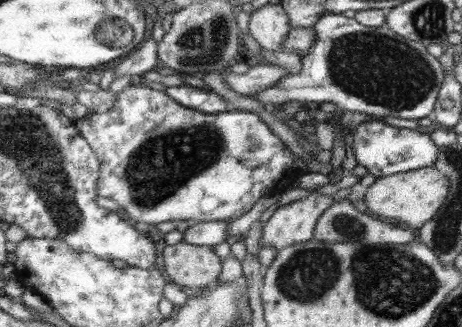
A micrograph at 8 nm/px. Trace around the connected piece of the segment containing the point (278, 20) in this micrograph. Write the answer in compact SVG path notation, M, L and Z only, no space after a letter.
M268 3L257 10L251 9L251 13L249 34L264 50L282 51L293 26L285 8Z

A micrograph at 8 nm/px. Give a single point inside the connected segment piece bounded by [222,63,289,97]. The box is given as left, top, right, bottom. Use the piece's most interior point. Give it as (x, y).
(261, 76)

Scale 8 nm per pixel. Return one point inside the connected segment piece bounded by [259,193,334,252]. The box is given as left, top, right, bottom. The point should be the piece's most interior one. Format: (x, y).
(295, 222)

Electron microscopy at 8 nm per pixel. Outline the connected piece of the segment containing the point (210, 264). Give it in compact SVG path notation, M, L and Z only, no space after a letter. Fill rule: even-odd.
M183 240L162 250L164 270L172 283L192 289L208 287L222 270L212 246L194 246Z

